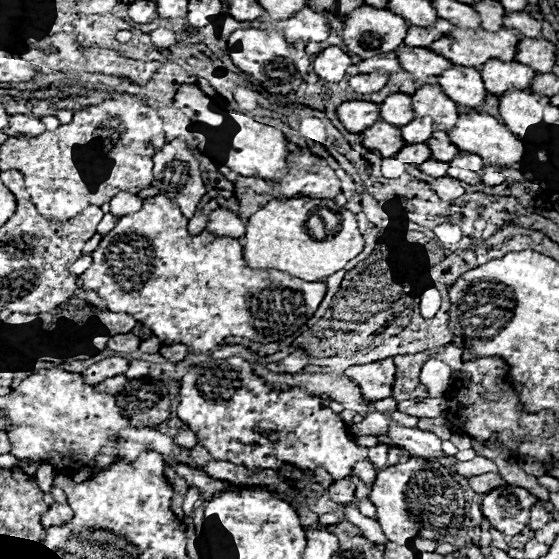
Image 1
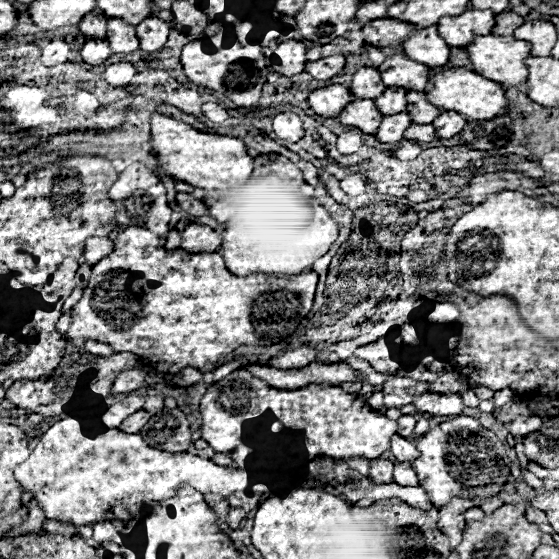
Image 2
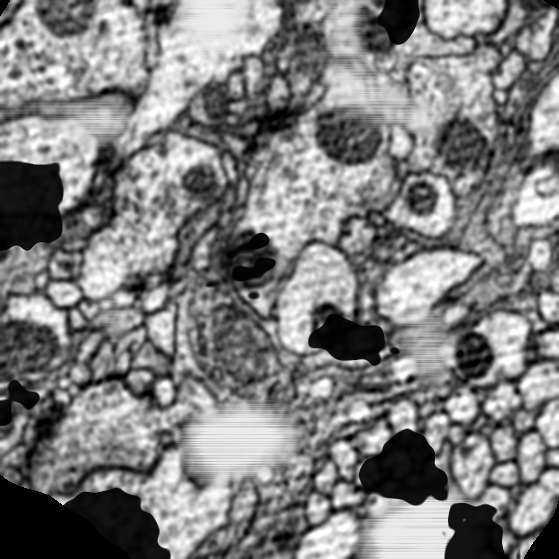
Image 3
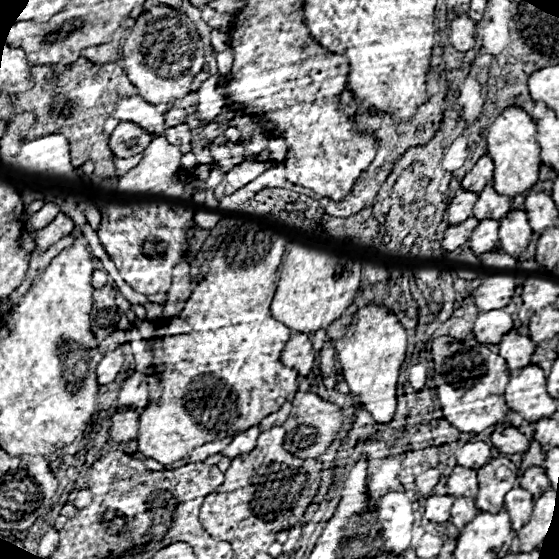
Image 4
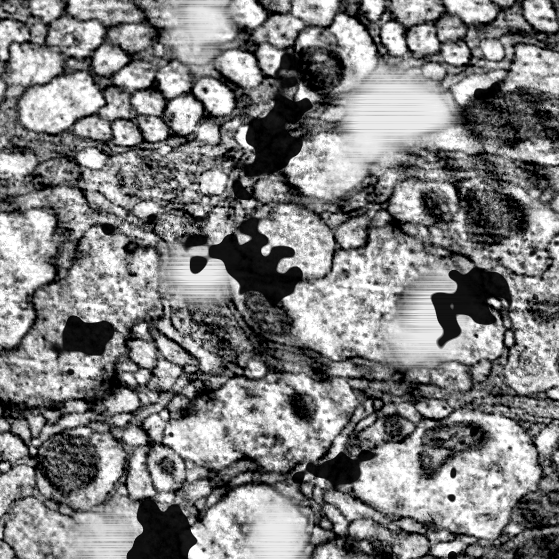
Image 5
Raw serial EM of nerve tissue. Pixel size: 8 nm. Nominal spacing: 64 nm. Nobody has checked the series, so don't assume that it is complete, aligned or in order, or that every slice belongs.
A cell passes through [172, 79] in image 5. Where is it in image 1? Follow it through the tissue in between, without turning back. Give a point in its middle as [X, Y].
[396, 110]

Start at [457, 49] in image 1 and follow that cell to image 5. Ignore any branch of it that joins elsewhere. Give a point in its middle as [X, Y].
[83, 6]

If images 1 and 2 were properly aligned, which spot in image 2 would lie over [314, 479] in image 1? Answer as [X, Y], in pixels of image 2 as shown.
[350, 465]

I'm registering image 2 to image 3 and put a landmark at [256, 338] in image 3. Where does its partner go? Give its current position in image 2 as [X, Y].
[341, 268]

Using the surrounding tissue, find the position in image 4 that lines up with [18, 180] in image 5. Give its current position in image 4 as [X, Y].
[454, 80]

